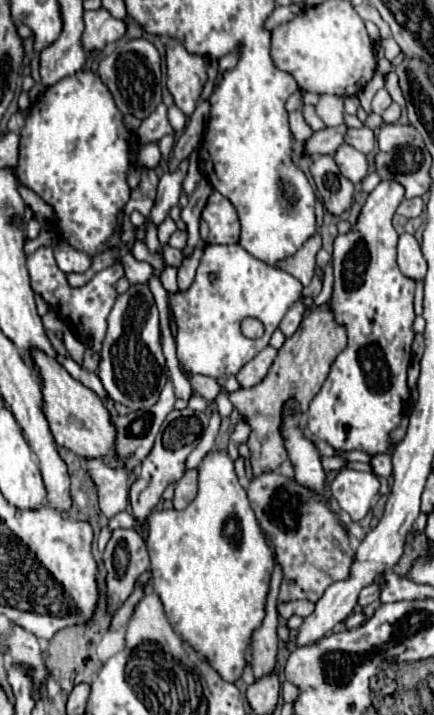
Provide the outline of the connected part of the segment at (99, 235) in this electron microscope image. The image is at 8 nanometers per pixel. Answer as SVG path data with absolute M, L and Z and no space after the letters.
M78 71L48 87L46 93L30 107L30 115L20 133L20 183L36 191L46 203L56 209L58 221L54 229L58 231L58 235L66 239L72 247L86 251L90 257L106 249L106 241L116 227L118 211L124 209L130 197L130 187L126 183L130 147L132 135L122 123L122 113L118 111L106 85L92 71Z

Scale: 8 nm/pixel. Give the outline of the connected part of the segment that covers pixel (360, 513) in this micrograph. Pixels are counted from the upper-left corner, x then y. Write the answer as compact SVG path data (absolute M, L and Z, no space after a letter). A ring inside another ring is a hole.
M342 469L330 483L334 501L352 517L352 521L366 517L378 489L380 483L374 473L362 473L354 469Z

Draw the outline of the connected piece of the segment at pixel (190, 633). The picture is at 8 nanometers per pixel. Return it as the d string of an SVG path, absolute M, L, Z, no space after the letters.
M212 449L200 463L200 469L198 469L198 495L196 499L182 511L154 511L150 517L148 517L148 529L150 529L150 535L146 539L146 545L148 545L148 551L150 551L150 571L152 571L152 591L160 597L162 605L164 605L164 611L166 611L166 617L172 625L172 629L178 633L178 637L182 637L184 641L188 641L198 653L202 653L210 667L218 671L218 675L224 679L224 681L230 681L234 683L236 679L240 679L242 671L244 671L244 653L246 649L252 645L252 633L254 629L258 629L258 625L262 625L262 617L266 615L264 613L264 605L266 605L266 593L270 591L270 577L272 577L272 569L274 569L274 555L264 539L264 533L254 517L254 511L250 507L250 501L246 497L246 491L244 487L238 483L238 477L234 473L234 465L232 465L232 459L222 453L220 449Z

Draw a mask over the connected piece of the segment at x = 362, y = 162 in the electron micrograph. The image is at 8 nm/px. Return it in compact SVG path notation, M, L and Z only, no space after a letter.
M346 143L338 147L334 159L336 159L336 165L340 167L342 175L346 179L350 179L354 185L362 183L362 179L368 175L368 159L366 159L366 155L358 153L354 147L350 147Z

